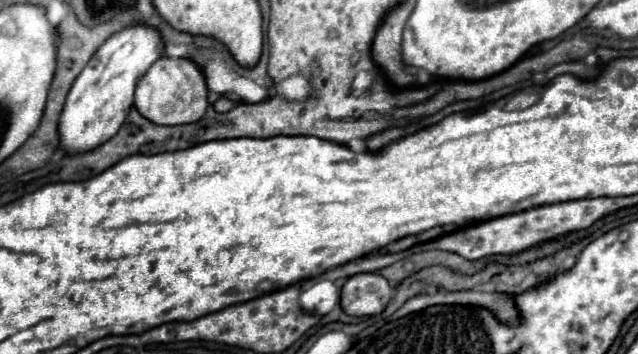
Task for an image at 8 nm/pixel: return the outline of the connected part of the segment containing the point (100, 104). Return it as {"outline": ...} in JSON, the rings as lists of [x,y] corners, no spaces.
{"outline":[[[134,24],[112,34],[72,84],[64,114],[60,116],[60,146],[70,154],[78,154],[110,140],[120,130],[134,104],[136,82],[162,54],[162,34],[152,26]]]}

